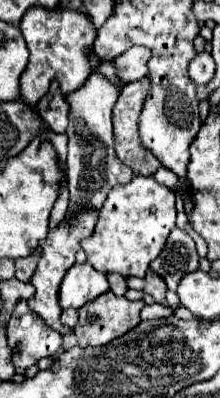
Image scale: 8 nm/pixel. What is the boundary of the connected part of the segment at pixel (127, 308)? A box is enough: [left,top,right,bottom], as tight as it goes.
[74,291,144,347]

